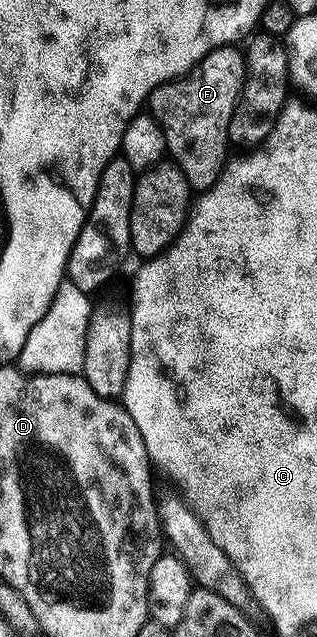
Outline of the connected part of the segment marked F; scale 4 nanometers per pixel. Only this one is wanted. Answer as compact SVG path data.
M236 46L215 48L213 52L200 59L185 76L179 76L177 80L171 80L155 88L146 101L150 114L156 119L164 135L167 155L180 169L180 173L186 178L188 187L193 193L203 194L207 192L214 186L214 182L226 167L224 155L230 151L228 127L232 121L232 116L236 113L236 103L240 101L240 91L243 85L243 51Z

